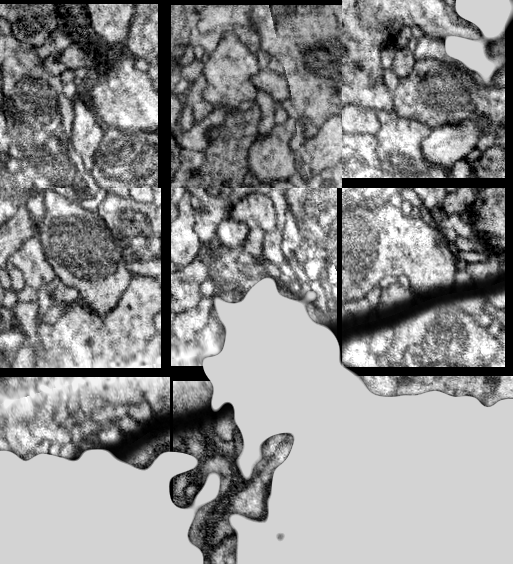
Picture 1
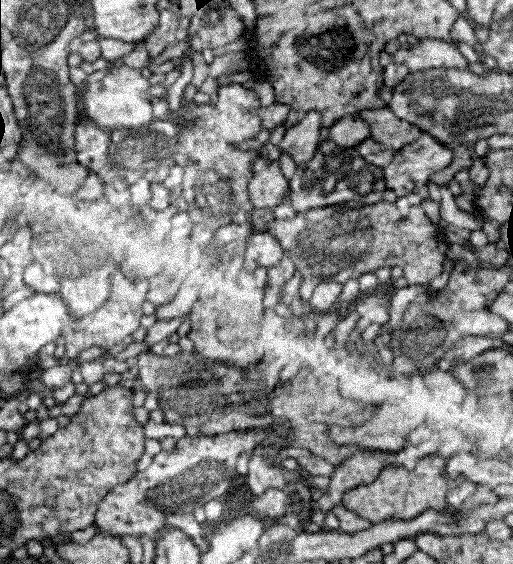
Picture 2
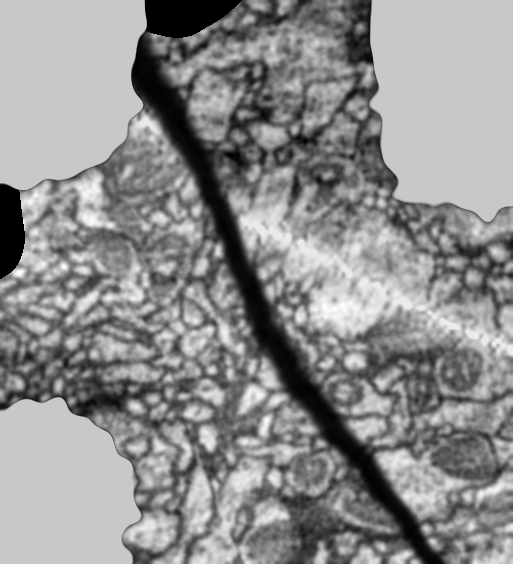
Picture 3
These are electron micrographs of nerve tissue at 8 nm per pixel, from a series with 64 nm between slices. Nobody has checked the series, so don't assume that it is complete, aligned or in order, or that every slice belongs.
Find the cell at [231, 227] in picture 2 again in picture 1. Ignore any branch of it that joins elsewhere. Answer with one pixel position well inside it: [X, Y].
[230, 234]

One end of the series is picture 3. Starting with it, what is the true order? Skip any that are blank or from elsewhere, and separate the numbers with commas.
3, 1, 2

